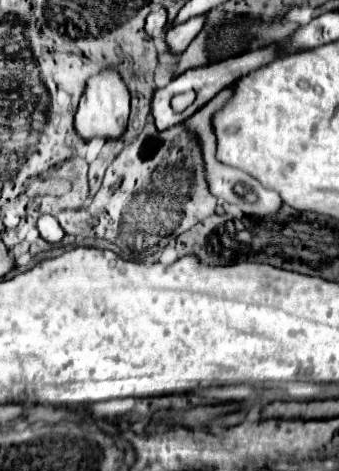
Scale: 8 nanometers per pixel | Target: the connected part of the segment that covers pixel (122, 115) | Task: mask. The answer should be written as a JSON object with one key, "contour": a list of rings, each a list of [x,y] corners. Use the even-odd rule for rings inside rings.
{"contour":[[[103,69],[101,73],[93,75],[87,81],[87,89],[79,101],[73,125],[75,125],[77,135],[83,141],[89,141],[93,137],[119,139],[125,133],[127,117],[129,117],[129,91],[127,91],[127,87],[125,87],[125,83],[117,71]]]}

